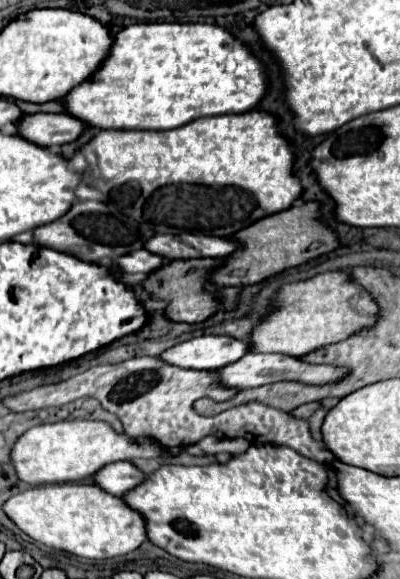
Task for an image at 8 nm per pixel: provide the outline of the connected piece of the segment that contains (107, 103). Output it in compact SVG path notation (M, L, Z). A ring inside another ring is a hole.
M138 22L112 36L108 56L98 70L64 96L66 112L96 130L172 130L202 116L242 114L266 94L264 66L230 32L214 24Z

